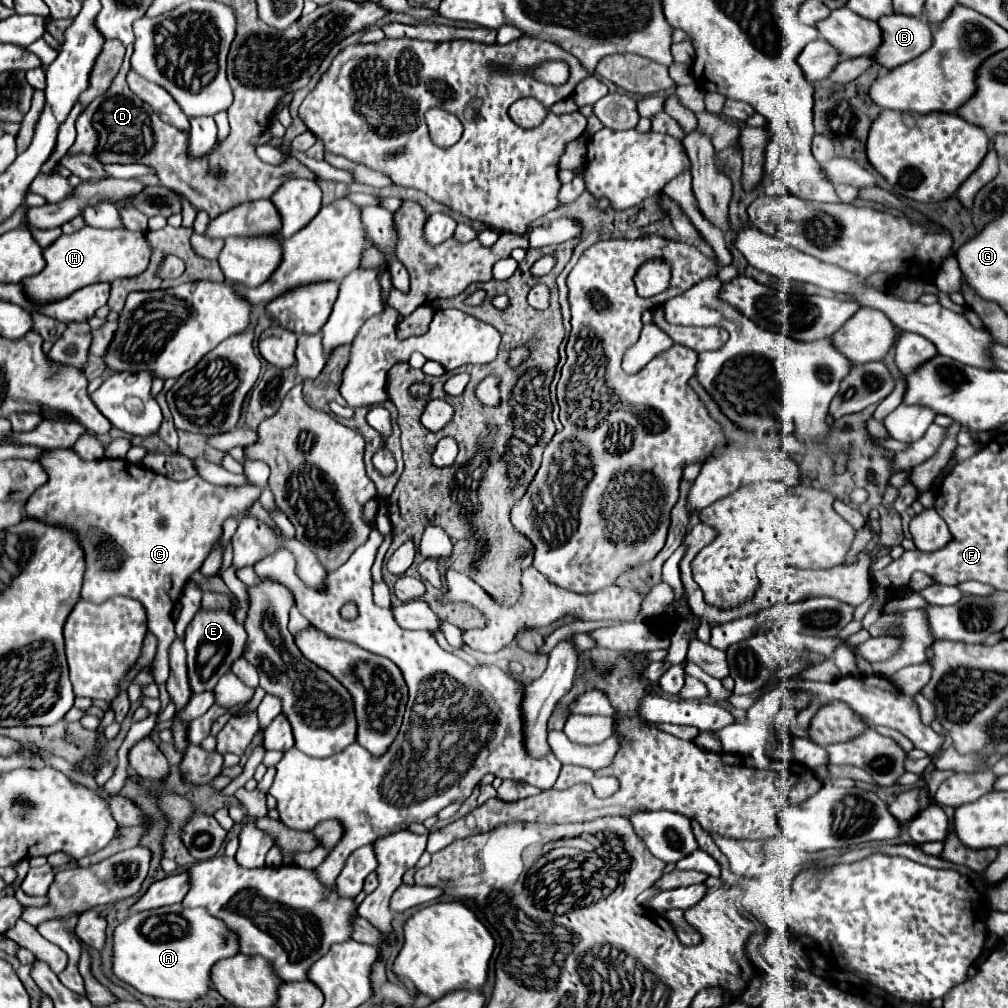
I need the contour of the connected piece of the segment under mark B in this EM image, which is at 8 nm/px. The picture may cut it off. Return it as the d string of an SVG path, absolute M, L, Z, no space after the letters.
M893 13L881 17L879 25L883 29L883 45L873 57L875 63L883 65L885 69L899 67L931 47L933 31L923 19Z

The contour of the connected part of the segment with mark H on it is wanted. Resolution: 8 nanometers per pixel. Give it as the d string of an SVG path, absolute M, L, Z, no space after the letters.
M83 227L73 235L61 235L55 245L47 247L43 257L47 261L43 273L23 281L27 293L35 301L57 301L71 295L75 289L81 289L91 283L111 283L123 277L137 277L149 267L151 245L145 233L135 233L127 229L95 229Z

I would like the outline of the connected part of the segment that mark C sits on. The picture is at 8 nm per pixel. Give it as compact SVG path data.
M45 449L39 463L47 469L49 481L39 487L31 499L25 503L25 513L29 517L39 517L49 525L63 525L73 529L87 555L87 571L81 589L81 597L87 601L107 601L113 595L127 595L143 603L147 609L147 627L157 637L157 657L153 661L153 675L157 683L165 683L169 677L169 647L175 641L175 629L171 621L171 611L179 601L185 583L193 571L197 571L205 557L209 555L213 543L223 533L223 521L233 515L243 517L247 505L259 499L261 489L267 485L269 465L263 461L245 459L245 475L251 481L247 487L217 487L201 477L189 481L171 481L157 475L143 465L133 465L123 459L99 459L99 461L79 461L71 449Z

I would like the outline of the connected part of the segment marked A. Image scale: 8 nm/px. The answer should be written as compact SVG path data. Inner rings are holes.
M181 903L147 909L129 915L115 929L113 971L119 979L133 985L137 991L175 999L195 1001L211 989L211 967L239 953L239 935L223 921L209 915L207 909L187 909Z

